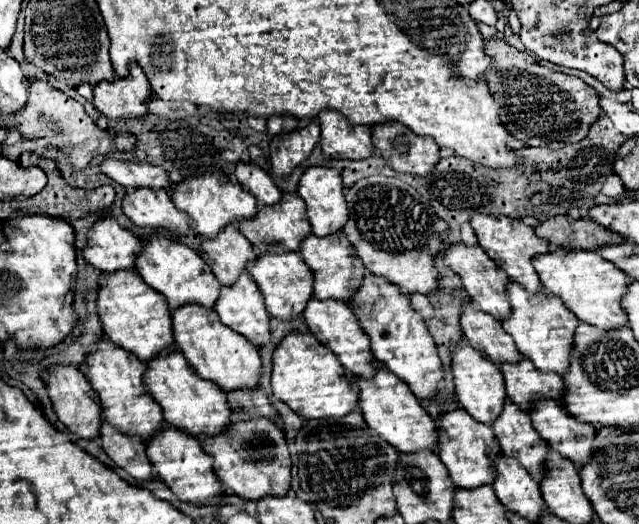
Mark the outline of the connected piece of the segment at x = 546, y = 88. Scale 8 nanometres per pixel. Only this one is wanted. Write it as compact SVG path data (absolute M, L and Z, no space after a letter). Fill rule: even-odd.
M485 39L485 55L491 57L485 81L493 99L499 103L501 123L527 147L561 149L579 143L599 119L599 95L583 79L545 67L539 59L527 57L527 53L517 51L501 39Z

